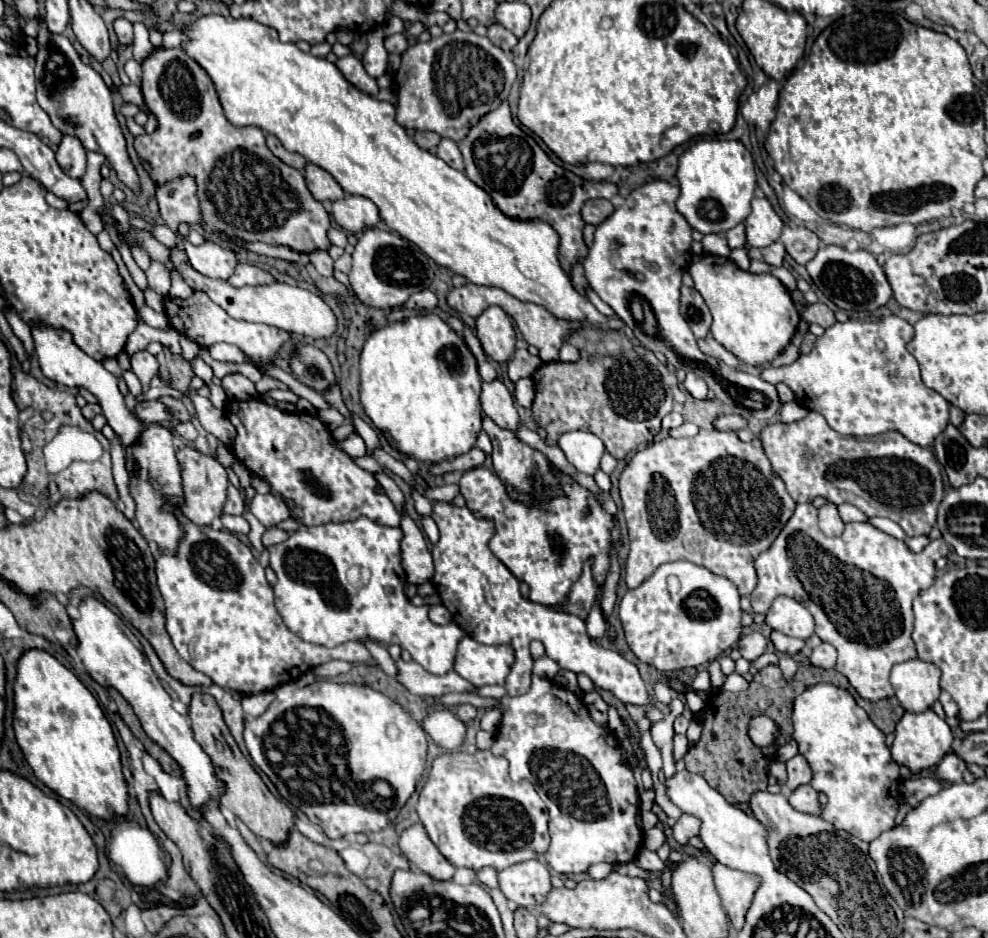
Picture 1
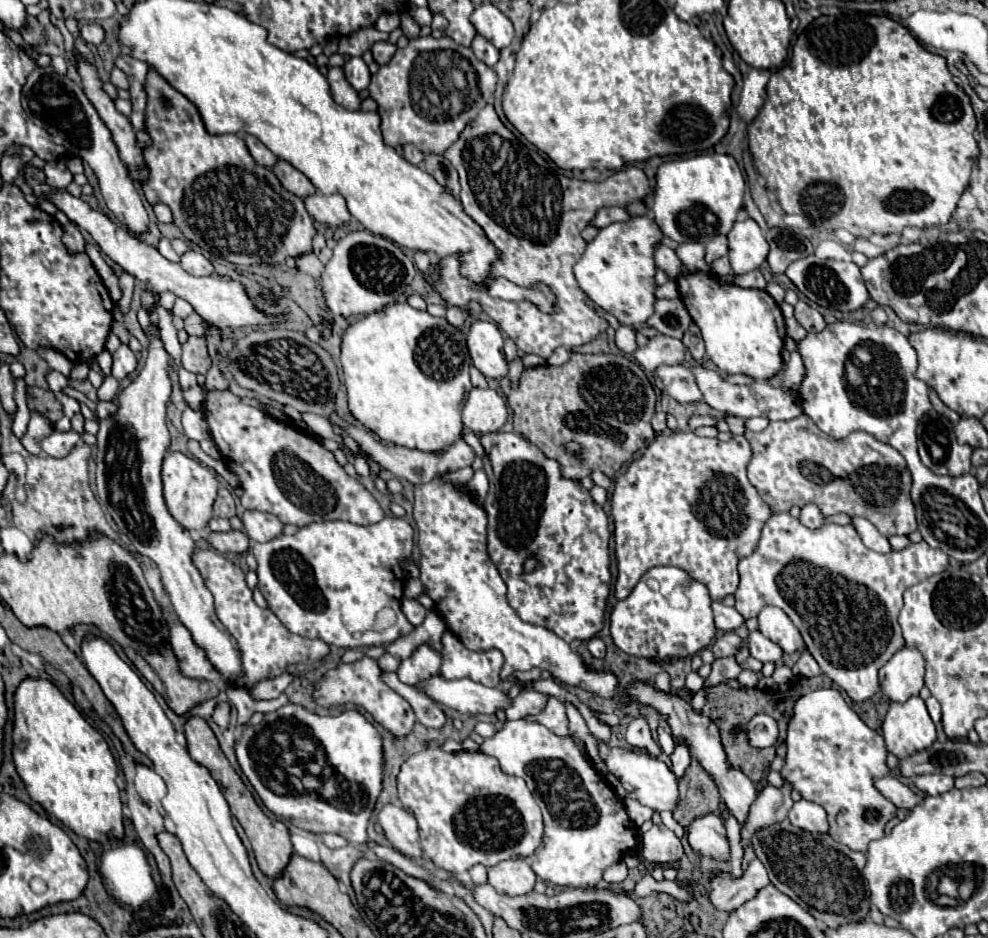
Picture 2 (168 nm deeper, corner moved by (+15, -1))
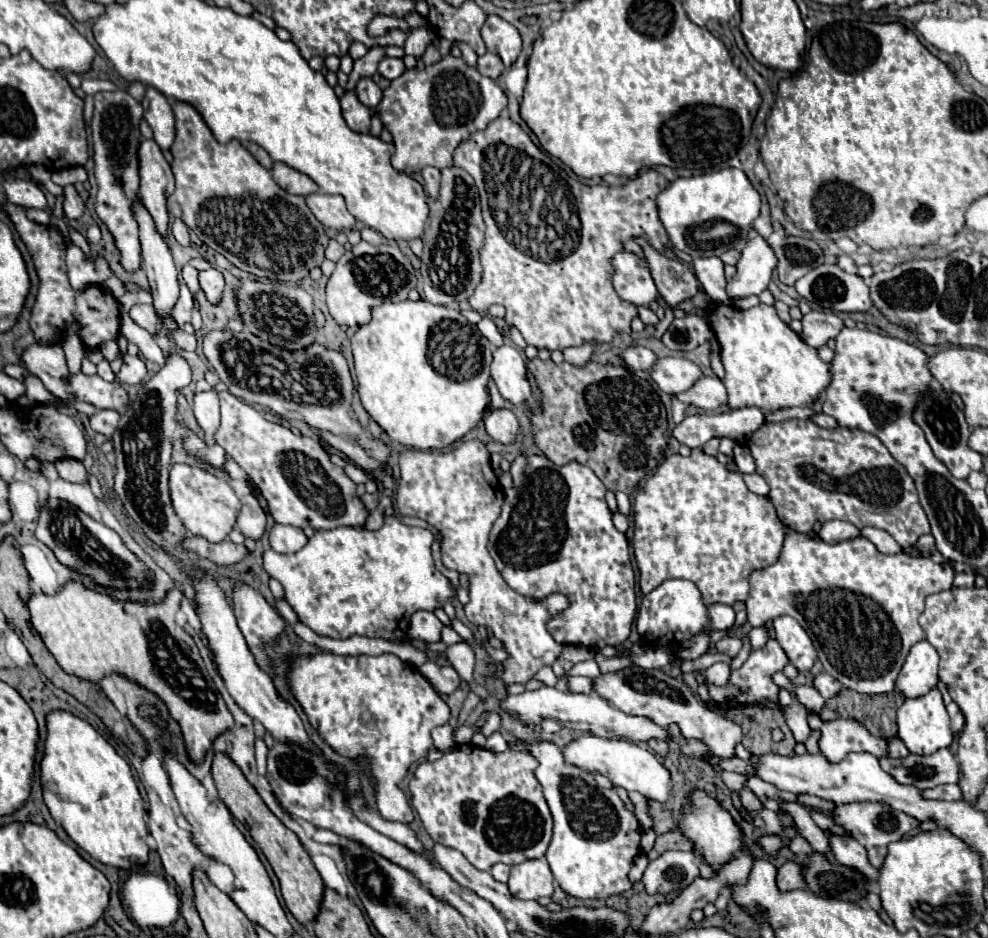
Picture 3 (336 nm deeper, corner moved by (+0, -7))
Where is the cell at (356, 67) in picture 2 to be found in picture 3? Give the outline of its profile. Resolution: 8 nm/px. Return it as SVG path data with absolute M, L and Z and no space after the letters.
M362 78L356 84L356 94L358 94L360 102L364 106L368 106L368 108L376 108L380 104L380 100L382 100L382 90L372 78Z

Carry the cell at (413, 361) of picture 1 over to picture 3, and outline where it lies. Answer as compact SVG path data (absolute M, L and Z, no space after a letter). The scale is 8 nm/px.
M426 300L382 304L372 310L372 320L352 336L352 354L362 406L392 440L408 448L442 450L452 446L482 420L490 404L486 384L490 380L492 346L458 310Z

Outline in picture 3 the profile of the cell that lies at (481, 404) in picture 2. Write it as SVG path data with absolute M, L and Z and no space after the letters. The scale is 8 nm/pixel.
M500 408L500 410L490 410L484 418L486 432L490 434L492 440L510 444L516 440L518 434L518 418L510 408Z

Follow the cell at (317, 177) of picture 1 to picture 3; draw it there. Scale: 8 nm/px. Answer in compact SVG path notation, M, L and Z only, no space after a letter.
M274 162L274 168L272 168L272 178L280 184L280 188L284 188L286 192L292 192L292 194L308 196L308 194L318 192L316 182L314 182L312 178L304 176L302 172L296 172L294 168L286 166L284 162Z

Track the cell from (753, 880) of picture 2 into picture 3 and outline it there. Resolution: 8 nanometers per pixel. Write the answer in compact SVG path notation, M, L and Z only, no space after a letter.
M786 862L778 868L778 876L776 876L778 888L780 892L788 892L788 890L796 890L796 888L804 888L804 880L802 880L802 868L798 862Z

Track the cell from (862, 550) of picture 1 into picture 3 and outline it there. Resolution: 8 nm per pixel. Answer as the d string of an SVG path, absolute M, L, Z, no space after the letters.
M788 530L780 558L770 566L752 572L746 612L752 626L762 626L766 620L774 620L782 614L796 618L812 638L824 672L832 674L842 686L860 694L888 694L894 690L912 644L924 640L924 632L918 624L918 616L924 610L924 598L952 588L952 580L954 568L950 562L936 564L928 556L910 558L904 552L886 556L864 536L828 544L820 536Z

